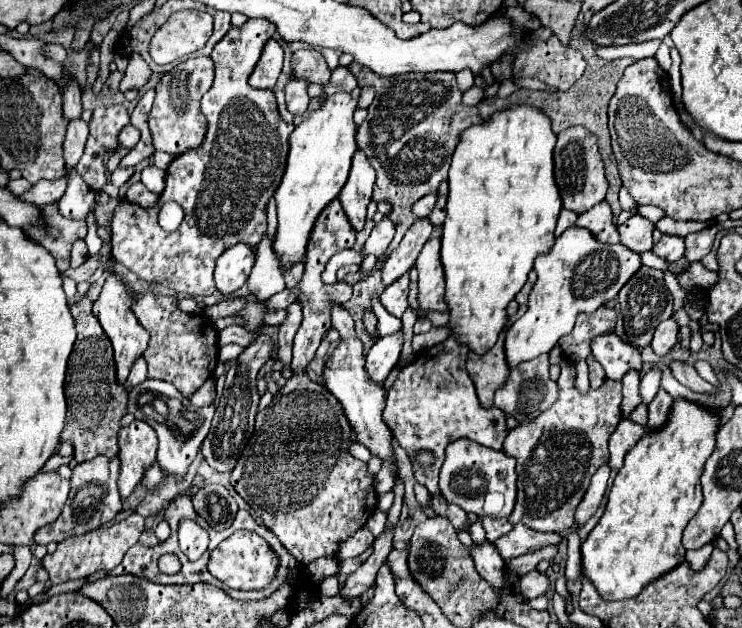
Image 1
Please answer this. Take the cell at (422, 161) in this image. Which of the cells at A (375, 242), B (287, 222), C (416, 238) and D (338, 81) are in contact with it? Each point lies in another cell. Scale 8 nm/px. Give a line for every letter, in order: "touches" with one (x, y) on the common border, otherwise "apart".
A: touches (392, 237)
B: touches (355, 138)
C: touches (398, 244)
D: touches (356, 78)

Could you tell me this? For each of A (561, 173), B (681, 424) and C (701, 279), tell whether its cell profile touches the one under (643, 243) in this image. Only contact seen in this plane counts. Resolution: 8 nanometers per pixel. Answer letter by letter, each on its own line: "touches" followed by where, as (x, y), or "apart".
A: apart
B: apart
C: apart

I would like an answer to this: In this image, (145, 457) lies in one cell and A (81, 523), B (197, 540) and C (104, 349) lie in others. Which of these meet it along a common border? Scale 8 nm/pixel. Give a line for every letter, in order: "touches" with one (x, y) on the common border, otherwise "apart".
A: touches (117, 478)
B: apart
C: touches (117, 441)

